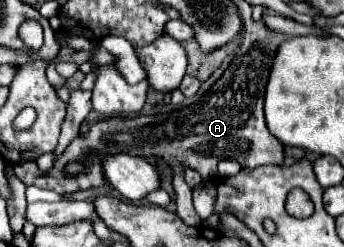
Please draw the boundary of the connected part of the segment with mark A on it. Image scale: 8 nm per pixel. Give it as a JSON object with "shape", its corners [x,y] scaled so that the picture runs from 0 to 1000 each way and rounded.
{"shape":[[[712,69],[712,142],[695,215],[677,231],[654,296],[567,417],[497,457],[299,482],[276,498],[253,547],[224,547],[201,579],[183,628],[160,652],[148,700],[119,700],[102,660],[49,660],[49,725],[73,749],[108,749],[189,789],[305,749],[311,725],[294,660],[294,636],[305,628],[381,619],[398,636],[445,636],[503,692],[515,870],[538,911],[584,911],[590,895],[555,814],[555,757],[535,729],[538,684],[567,684],[596,725],[619,725],[631,717],[631,660],[648,644],[677,644],[718,684],[823,660],[823,587],[782,538],[765,482],[765,393],[794,239],[828,158],[823,134],[782,117],[765,85],[730,85],[730,69]]]}

